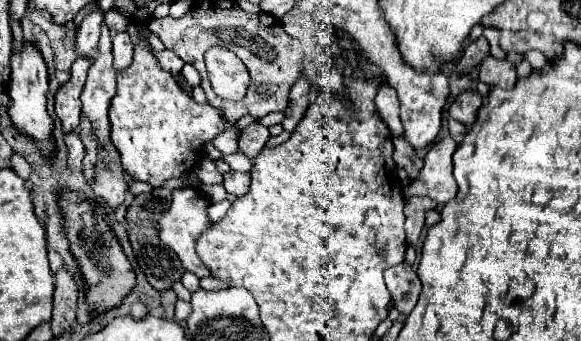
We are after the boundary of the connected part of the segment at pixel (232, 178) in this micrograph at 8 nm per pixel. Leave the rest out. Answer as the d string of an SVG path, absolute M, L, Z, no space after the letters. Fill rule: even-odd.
M228 172L224 176L224 188L232 196L244 196L250 188L250 174L246 174L246 172Z

